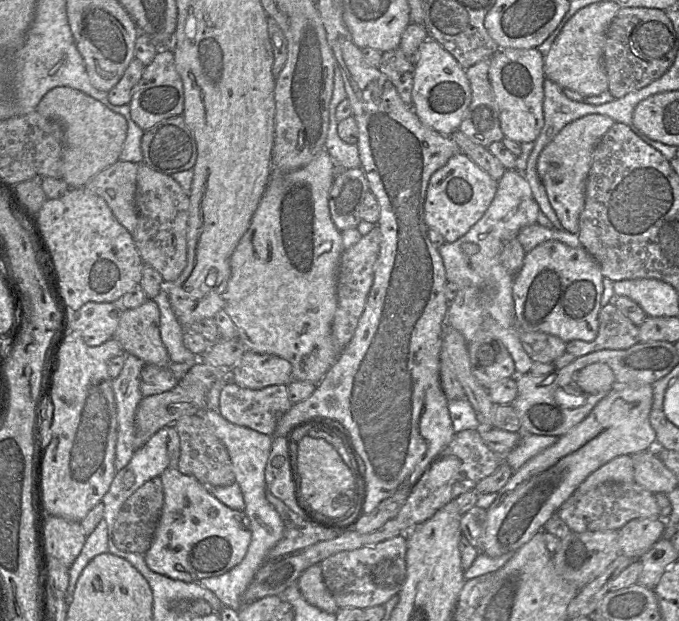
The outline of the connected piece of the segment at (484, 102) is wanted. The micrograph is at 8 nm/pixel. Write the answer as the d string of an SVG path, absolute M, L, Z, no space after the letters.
M490 59L482 60L466 69L471 101L459 130L475 144L488 147L504 139L499 111L488 72Z

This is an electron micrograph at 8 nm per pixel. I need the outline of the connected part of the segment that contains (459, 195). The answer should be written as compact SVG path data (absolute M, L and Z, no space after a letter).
M458 152L429 180L424 204L427 226L437 230L445 243L455 242L484 215L494 199L497 187L498 181L464 153Z

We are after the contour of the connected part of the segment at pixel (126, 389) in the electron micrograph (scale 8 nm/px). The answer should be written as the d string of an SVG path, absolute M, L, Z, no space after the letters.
M128 355L119 376L112 381L117 409L117 441L114 467L116 472L124 468L137 449L134 448L136 409L143 396L140 392L140 371L145 363L134 355Z

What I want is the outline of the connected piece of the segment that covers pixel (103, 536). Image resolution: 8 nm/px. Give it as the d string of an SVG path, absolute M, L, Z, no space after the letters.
M101 519L94 531L86 537L80 554L69 567L69 582L65 592L67 604L72 600L77 580L86 565L97 555L108 552L108 528L105 519Z

